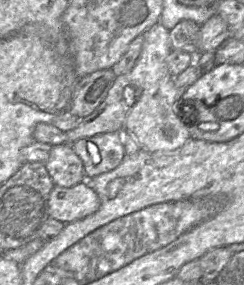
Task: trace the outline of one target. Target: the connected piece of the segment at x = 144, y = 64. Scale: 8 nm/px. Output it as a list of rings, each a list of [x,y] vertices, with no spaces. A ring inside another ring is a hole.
[[[159,21],[143,33],[140,56],[128,73],[136,100],[127,114],[124,127],[134,136],[141,149],[148,152],[172,151],[191,138],[187,124],[175,110],[186,89],[176,86],[167,66],[166,59],[172,50],[169,31]]]

